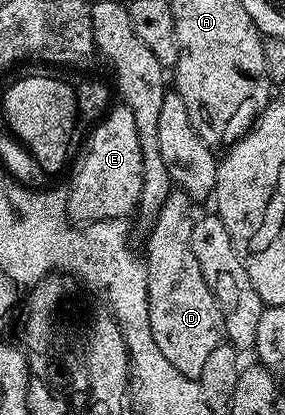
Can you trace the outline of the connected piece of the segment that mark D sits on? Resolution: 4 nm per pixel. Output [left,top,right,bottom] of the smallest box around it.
[145,189,225,380]

